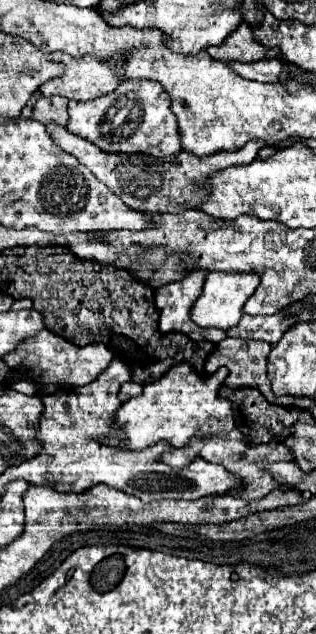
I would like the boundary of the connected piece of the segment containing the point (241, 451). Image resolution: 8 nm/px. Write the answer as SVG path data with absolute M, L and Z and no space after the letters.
M235 428L231 432L225 434L217 434L217 436L193 436L193 440L185 446L185 448L171 448L167 450L161 460L169 466L177 466L183 468L187 466L195 456L201 456L207 462L215 462L215 464L223 464L229 472L233 472L235 476L239 476L243 480L243 490L239 492L229 492L233 496L239 496L243 500L257 500L267 496L271 490L279 488L279 484L273 480L273 476L269 472L265 472L263 464L267 462L277 462L277 460L291 460L291 452L287 446L283 446L279 440L271 440L267 444L257 444L257 446L249 446L245 436Z

